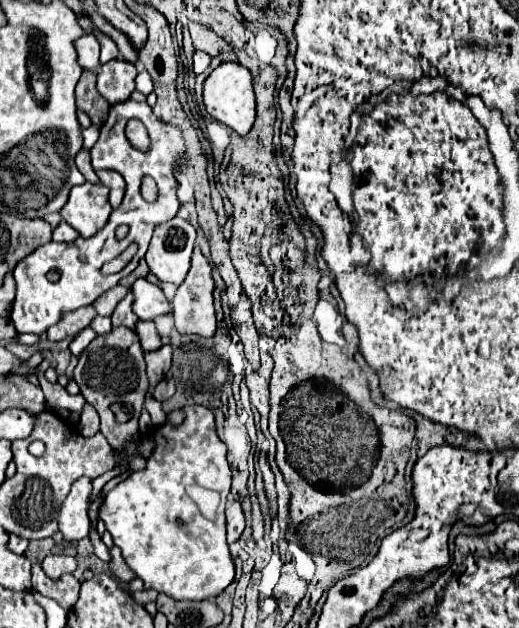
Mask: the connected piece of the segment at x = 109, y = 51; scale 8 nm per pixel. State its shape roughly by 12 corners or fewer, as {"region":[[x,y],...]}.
{"region":[[93,30],[101,44],[103,64],[119,58],[117,44],[109,36]]}

